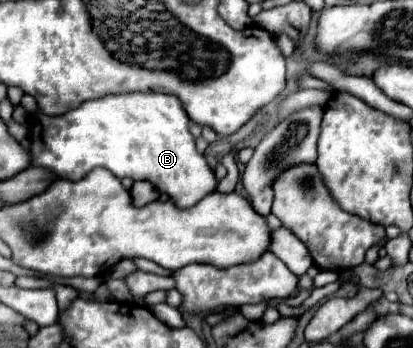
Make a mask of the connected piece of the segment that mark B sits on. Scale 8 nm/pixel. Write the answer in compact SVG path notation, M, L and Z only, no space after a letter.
M154 92L88 100L62 116L36 112L30 128L32 166L56 172L66 180L80 180L96 166L102 166L118 178L132 178L134 182L146 180L178 208L190 208L214 192L218 180L204 156L196 152L188 126L190 120L180 100Z

